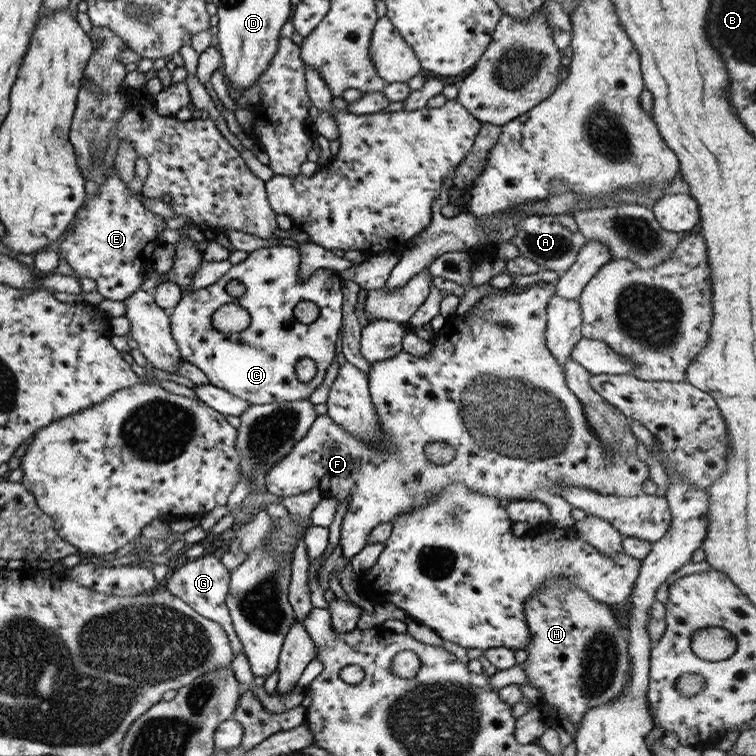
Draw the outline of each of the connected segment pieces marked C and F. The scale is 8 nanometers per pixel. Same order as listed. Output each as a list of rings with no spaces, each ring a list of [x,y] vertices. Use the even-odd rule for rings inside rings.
[[[275,245],[252,250],[239,264],[231,265],[229,270],[209,286],[181,295],[179,302],[168,314],[170,334],[177,345],[180,358],[196,366],[207,377],[208,383],[226,390],[229,394],[246,400],[249,405],[267,404],[307,399],[309,394],[323,380],[325,372],[335,356],[337,331],[340,331],[342,319],[342,292],[338,273],[326,268],[317,268],[307,278],[298,276],[299,253],[297,249],[286,245]],[[229,280],[239,280],[245,286],[241,297],[230,297],[225,293],[225,284]],[[309,300],[317,304],[319,316],[315,322],[307,326],[299,326],[293,318],[293,306],[297,302]],[[224,304],[238,304],[250,316],[245,330],[233,334],[217,332],[211,324],[211,315]],[[308,358],[315,363],[316,371],[311,380],[301,382],[296,375],[294,366],[298,360]]]
[[[541,281],[527,285],[522,291],[505,292],[501,289],[501,294],[485,294],[470,308],[463,312],[462,315],[449,315],[445,318],[445,323],[441,329],[435,332],[433,340],[430,342],[430,351],[426,357],[416,357],[409,355],[402,350],[395,356],[374,362],[370,366],[368,372],[368,391],[371,397],[373,408],[376,412],[376,422],[378,422],[378,430],[380,430],[380,438],[384,445],[376,447],[366,443],[359,437],[355,438],[352,434],[346,433],[340,429],[335,422],[326,414],[316,416],[313,424],[307,429],[305,436],[299,439],[291,449],[291,452],[284,456],[282,460],[276,462],[273,468],[270,468],[264,478],[264,486],[267,491],[275,496],[295,496],[306,492],[306,490],[315,490],[323,494],[323,497],[332,497],[337,502],[347,499],[347,509],[341,518],[339,544],[341,544],[342,556],[350,559],[358,554],[367,543],[367,537],[371,533],[371,529],[375,528],[382,522],[393,522],[403,512],[411,512],[414,508],[420,508],[428,502],[428,498],[432,498],[432,492],[440,490],[446,484],[452,482],[460,482],[469,490],[474,490],[478,494],[492,496],[498,500],[536,500],[535,490],[541,492],[549,492],[549,494],[558,494],[558,488],[562,486],[578,486],[585,490],[592,490],[597,494],[614,494],[615,496],[639,496],[641,492],[641,484],[645,482],[649,474],[647,465],[639,460],[635,453],[627,453],[623,456],[613,455],[606,457],[602,442],[597,435],[590,429],[586,423],[586,416],[582,409],[582,402],[574,395],[574,392],[566,385],[564,379],[563,367],[557,362],[556,358],[545,347],[545,325],[546,325],[546,308],[547,301],[555,295],[555,287],[552,283]],[[432,442],[446,442],[455,448],[456,453],[453,460],[449,464],[437,466],[430,460],[425,458],[423,446]]]

